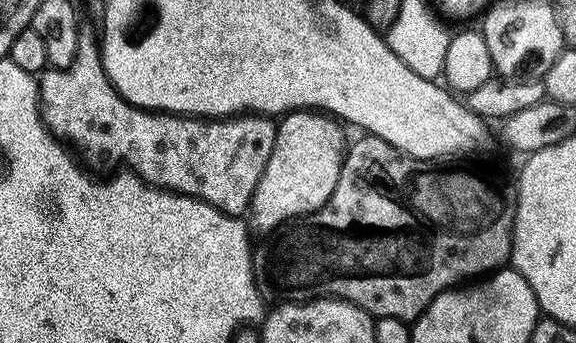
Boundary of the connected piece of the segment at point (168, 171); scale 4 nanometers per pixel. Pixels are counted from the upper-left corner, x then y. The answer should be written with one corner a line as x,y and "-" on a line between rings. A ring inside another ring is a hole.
81,33
78,38
78,45
66,68
48,68
39,75
38,85
40,87
40,115
44,117
44,125
56,135
57,139
71,144
77,151
84,150
83,161
88,162
121,162
121,167
127,168
131,173
141,177
145,182
163,188
169,192
185,195
189,198
198,198
202,202
208,202
216,210
221,210
223,214
240,216
251,207
252,197
258,188
258,180
266,168
266,160
270,160
270,152
274,152
274,140
276,139
276,122
271,117
259,114
247,113
239,116
229,116
227,118
217,118
209,120
199,116
181,116
169,114
167,112
153,112
151,110
141,110
139,106
132,106
126,101
118,91
106,84
104,64
100,61
100,47
88,34

